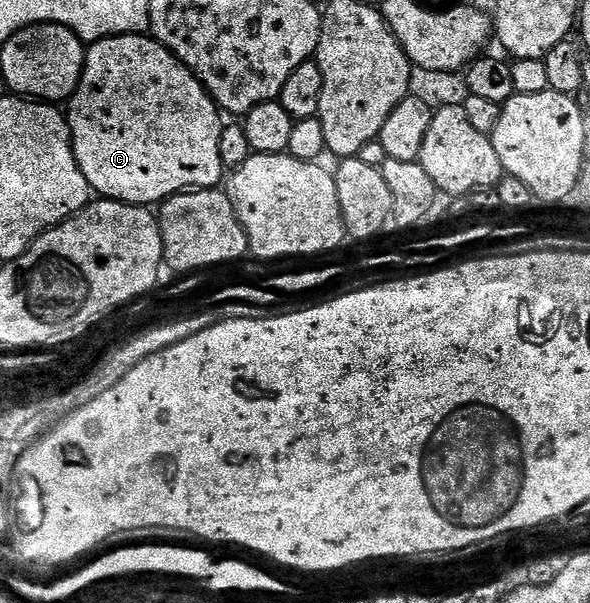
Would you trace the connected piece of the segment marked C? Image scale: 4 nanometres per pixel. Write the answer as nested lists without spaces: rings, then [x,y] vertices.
[[[148,34],[112,35],[106,39],[100,39],[97,43],[88,44],[85,52],[85,68],[81,74],[81,80],[77,90],[73,92],[68,100],[67,106],[69,106],[69,111],[67,107],[69,135],[73,139],[73,152],[77,158],[77,164],[79,169],[83,169],[83,175],[87,177],[90,188],[98,196],[115,199],[118,203],[160,205],[173,195],[180,195],[182,191],[216,188],[220,184],[217,182],[221,178],[221,182],[226,178],[227,168],[224,159],[221,158],[222,112],[214,103],[213,98],[209,96],[209,92],[201,84],[200,79],[184,63],[180,63],[162,43],[157,42]]]

